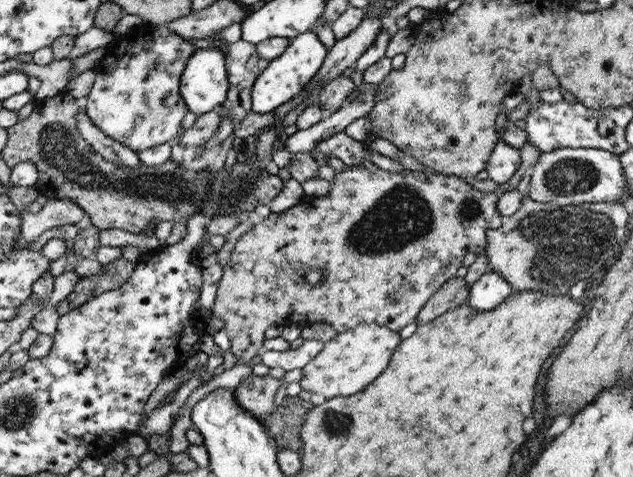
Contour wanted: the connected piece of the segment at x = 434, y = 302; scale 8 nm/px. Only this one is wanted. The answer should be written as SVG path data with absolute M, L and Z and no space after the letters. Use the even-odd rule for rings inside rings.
M456 276L451 278L424 304L416 318L416 323L418 326L429 323L442 313L448 312L451 308L466 302L468 292L470 292L470 286L466 285L464 278Z

